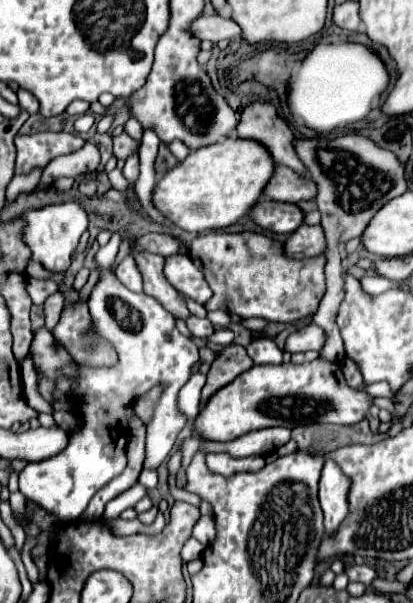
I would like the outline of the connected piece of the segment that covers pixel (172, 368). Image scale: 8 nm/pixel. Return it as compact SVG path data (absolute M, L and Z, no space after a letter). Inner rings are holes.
M114 233L110 237L110 241L98 249L98 253L94 255L94 263L98 269L98 281L90 291L90 299L88 299L88 307L90 307L90 315L94 321L102 323L102 331L118 331L118 363L114 367L88 367L88 365L76 365L78 369L78 381L70 383L70 379L58 379L54 385L54 401L60 403L70 403L70 407L74 409L74 413L82 419L80 427L76 431L70 433L68 439L68 447L64 449L64 453L60 451L54 457L42 459L42 461L34 461L28 463L22 471L20 471L20 491L24 493L24 497L36 501L42 509L54 513L58 519L78 519L84 509L88 507L90 499L94 497L94 493L98 489L102 489L106 483L110 483L114 477L118 477L124 469L126 469L126 445L128 445L128 429L130 429L130 421L137 416L134 411L136 401L140 401L154 385L162 385L162 395L154 407L154 417L144 423L146 426L146 452L144 460L144 468L156 469L169 455L174 446L178 434L185 427L188 419L178 411L176 407L176 399L178 399L178 391L180 387L188 381L188 377L192 375L192 367L200 361L198 357L198 345L194 341L190 341L188 337L184 337L174 323L174 317L156 301L152 301L152 297L148 297L146 293L134 293L128 287L124 287L112 273L112 265L116 261L118 255L118 247L120 247L120 235ZM120 305L122 309L126 307L126 321L132 325L126 329L124 323L124 311L120 313Z

